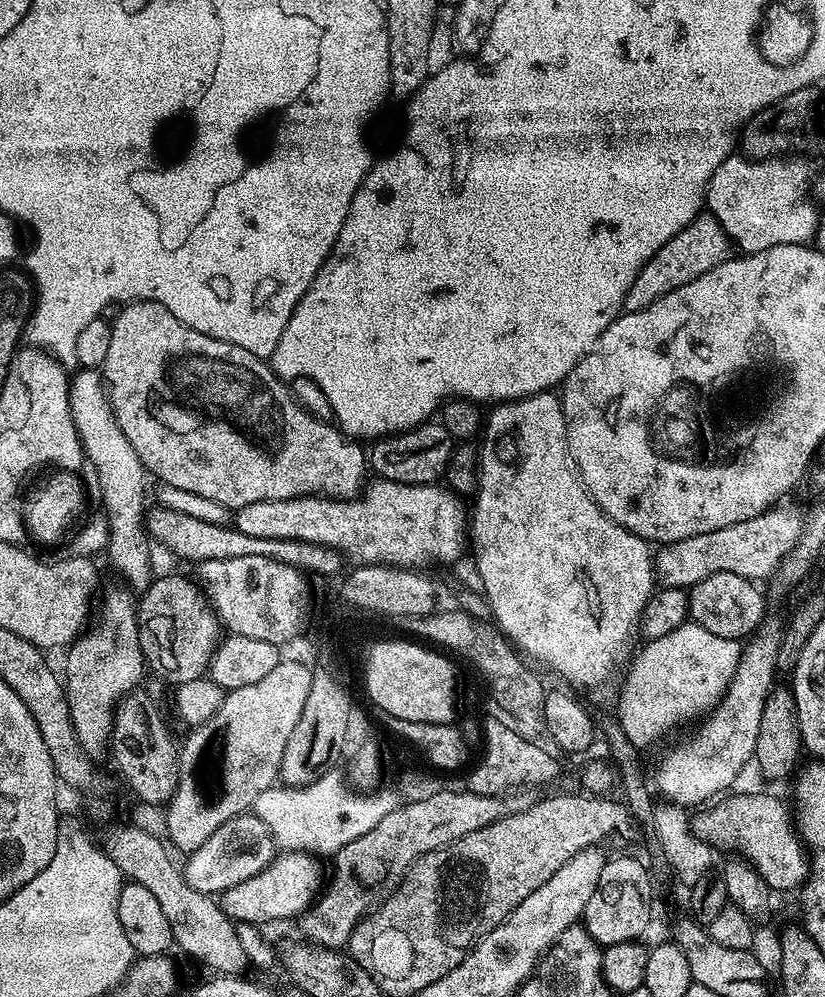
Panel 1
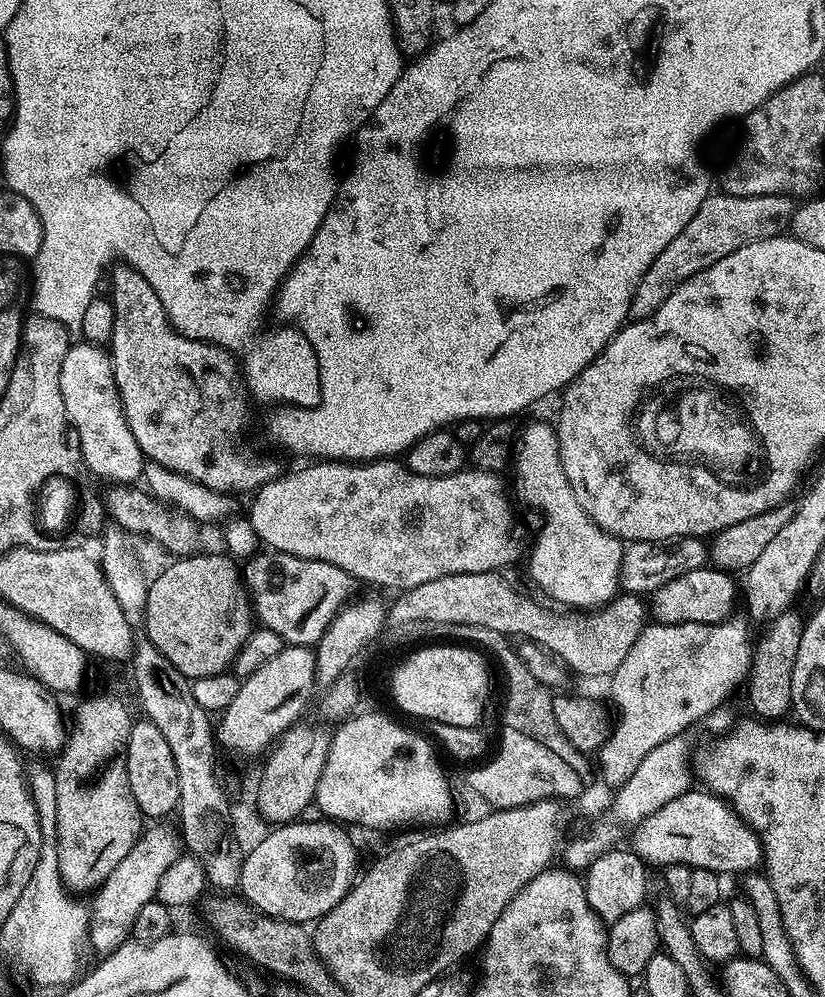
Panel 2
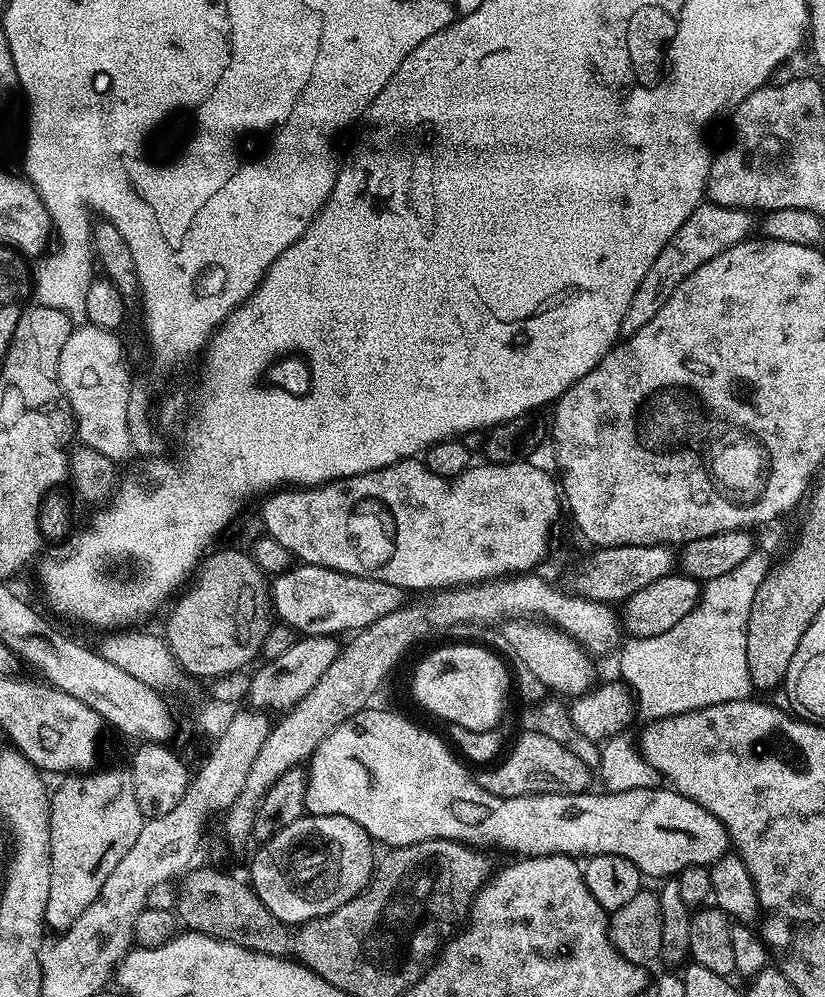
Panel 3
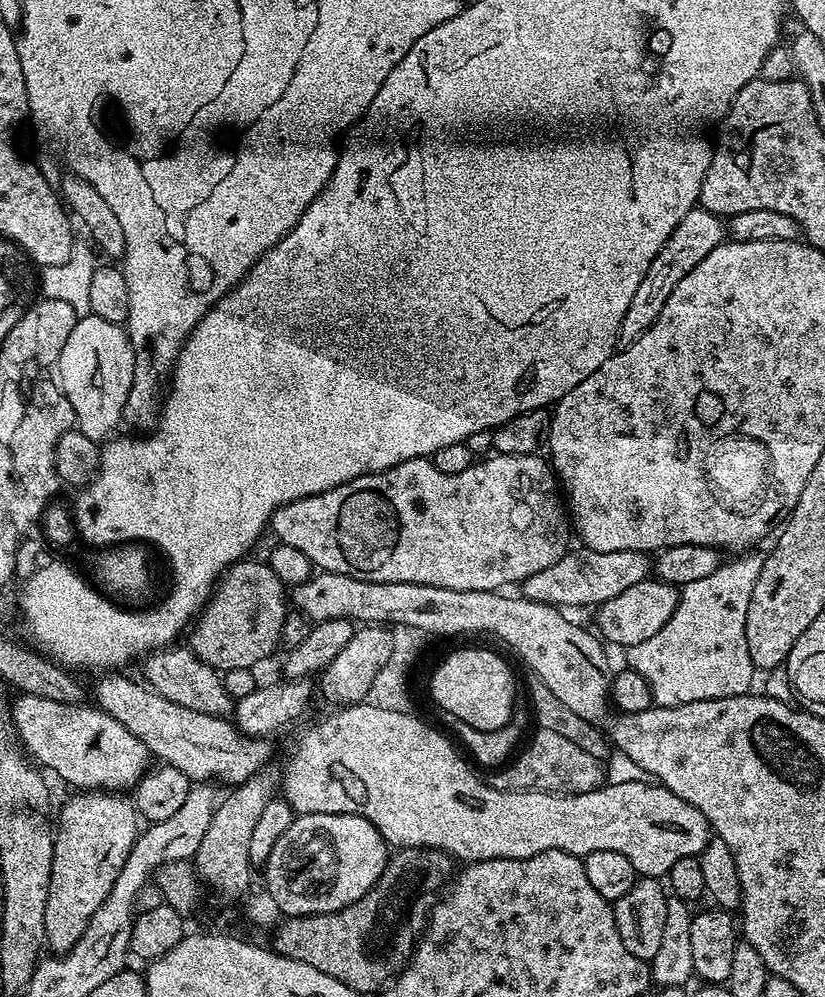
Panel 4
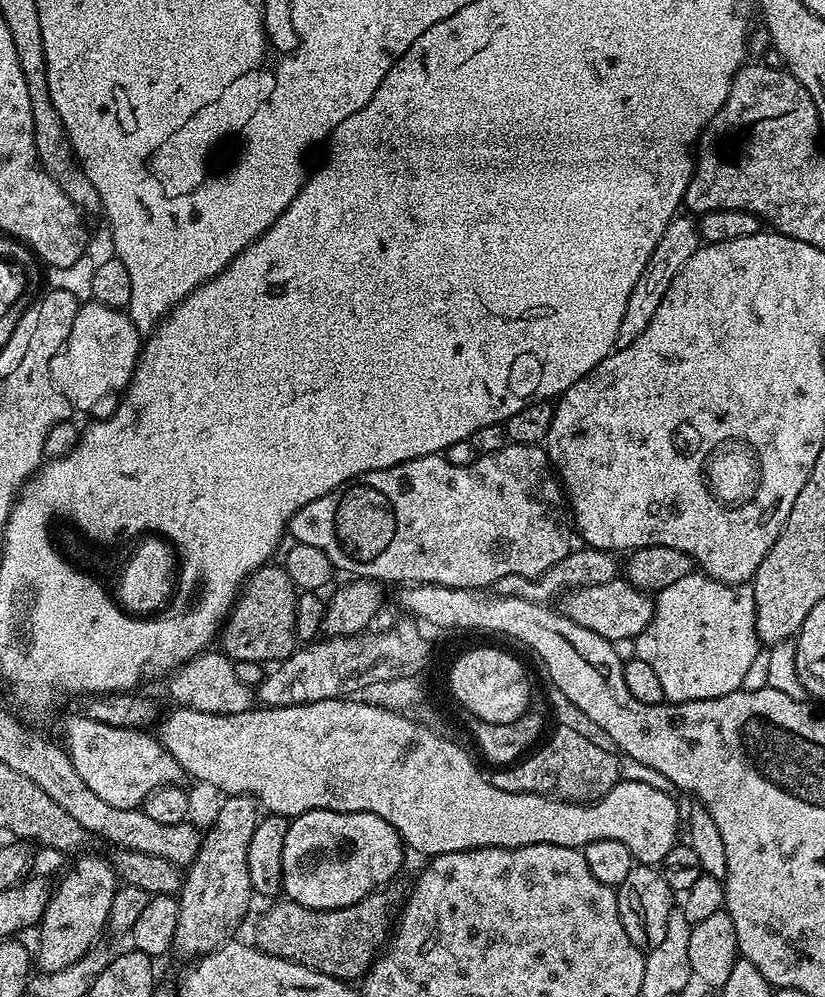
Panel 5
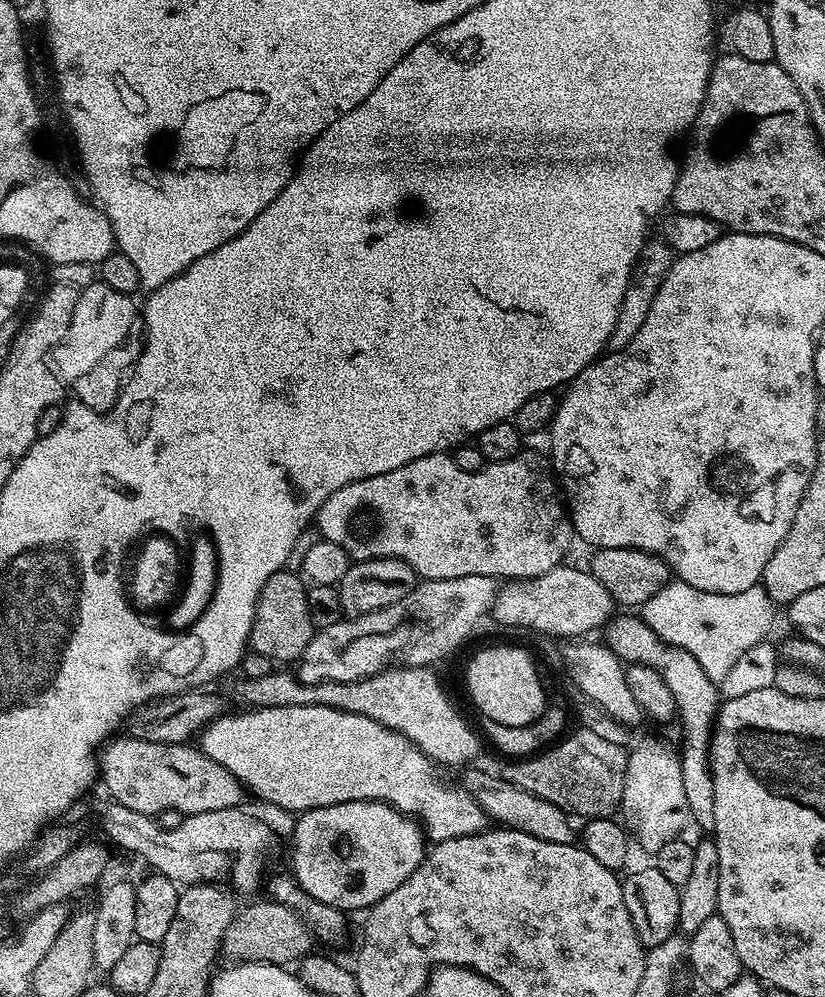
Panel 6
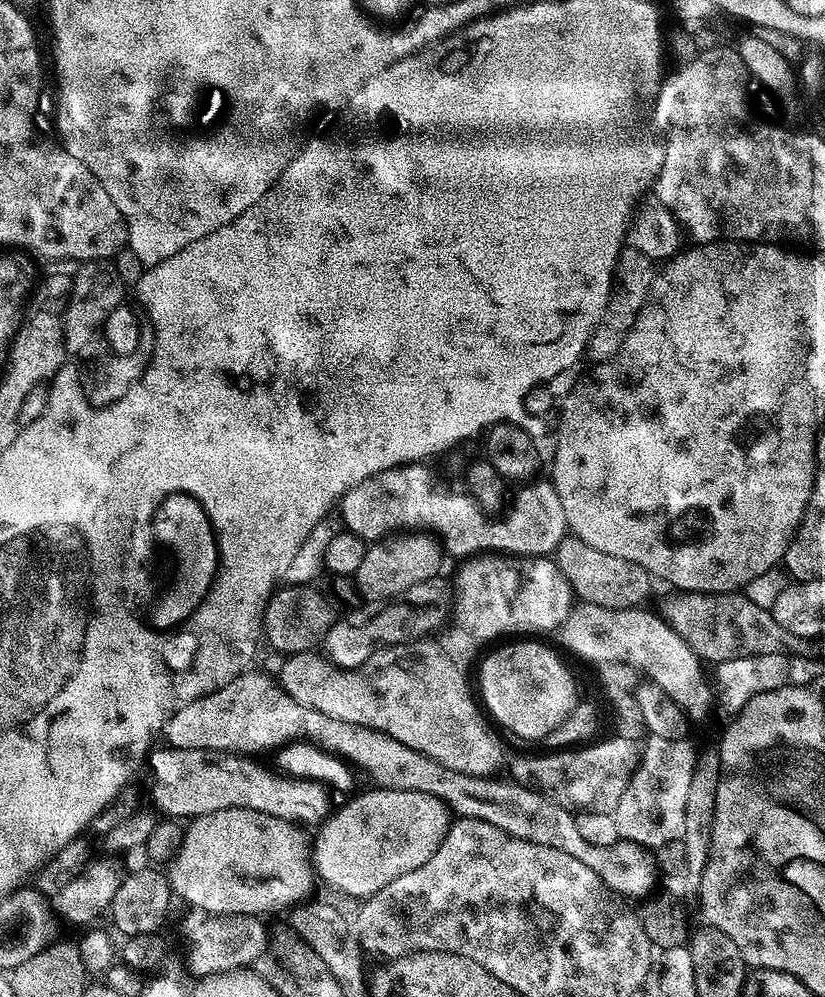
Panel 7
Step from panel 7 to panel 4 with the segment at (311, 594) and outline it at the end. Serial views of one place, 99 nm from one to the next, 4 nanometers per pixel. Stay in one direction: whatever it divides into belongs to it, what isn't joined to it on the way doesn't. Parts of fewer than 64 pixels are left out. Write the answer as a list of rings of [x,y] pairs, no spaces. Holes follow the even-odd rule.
[[[252,559],[238,560],[225,568],[224,575],[220,577],[212,595],[208,597],[207,604],[201,608],[199,616],[190,628],[190,647],[193,654],[221,673],[239,668],[255,669],[256,664],[262,663],[275,648],[281,647],[282,622],[290,611],[290,604],[286,599],[286,585],[278,578],[278,574],[274,574],[267,562],[263,559]]]

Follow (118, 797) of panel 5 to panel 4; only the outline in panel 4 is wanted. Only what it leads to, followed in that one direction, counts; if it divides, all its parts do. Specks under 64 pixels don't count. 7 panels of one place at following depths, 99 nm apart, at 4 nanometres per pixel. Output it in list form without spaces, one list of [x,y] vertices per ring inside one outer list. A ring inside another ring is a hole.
[[[21,695],[11,705],[12,721],[19,736],[19,743],[42,764],[48,772],[59,774],[61,781],[66,785],[73,784],[76,790],[103,790],[119,793],[121,790],[135,789],[137,783],[149,771],[150,753],[144,743],[122,722],[118,722],[107,712],[101,712],[97,707],[81,706],[79,704],[63,704],[53,700],[42,700],[38,696]]]

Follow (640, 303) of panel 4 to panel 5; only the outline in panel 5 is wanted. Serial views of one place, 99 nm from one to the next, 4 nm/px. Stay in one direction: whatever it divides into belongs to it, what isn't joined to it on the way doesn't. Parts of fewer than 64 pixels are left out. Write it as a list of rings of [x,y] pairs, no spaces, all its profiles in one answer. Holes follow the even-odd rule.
[[[677,214],[662,230],[662,238],[658,238],[658,246],[654,246],[654,254],[650,254],[650,262],[646,262],[646,270],[634,282],[634,290],[630,290],[630,302],[626,302],[626,314],[622,314],[622,322],[618,326],[618,338],[615,350],[626,350],[646,326],[650,326],[650,318],[654,318],[654,310],[662,306],[662,298],[666,298],[666,290],[670,290],[670,282],[690,262],[693,254],[702,247],[700,230],[697,221],[688,214]]]

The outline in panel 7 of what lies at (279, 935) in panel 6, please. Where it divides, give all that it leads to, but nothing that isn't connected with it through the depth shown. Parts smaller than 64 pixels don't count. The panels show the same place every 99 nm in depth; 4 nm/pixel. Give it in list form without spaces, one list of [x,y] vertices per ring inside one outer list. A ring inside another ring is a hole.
[[[254,915],[204,916],[186,928],[188,936],[188,968],[193,977],[203,978],[216,973],[255,965],[270,943],[270,935],[261,917]]]

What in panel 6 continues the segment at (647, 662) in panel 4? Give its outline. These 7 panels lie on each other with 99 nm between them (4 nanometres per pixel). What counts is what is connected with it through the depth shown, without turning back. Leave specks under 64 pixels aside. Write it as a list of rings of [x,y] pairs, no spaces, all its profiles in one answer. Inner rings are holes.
[[[673,579],[662,586],[650,602],[642,605],[642,619],[658,639],[693,655],[713,682],[721,682],[746,650],[769,639],[775,611],[777,609],[760,584],[742,590],[742,594],[710,594]]]

